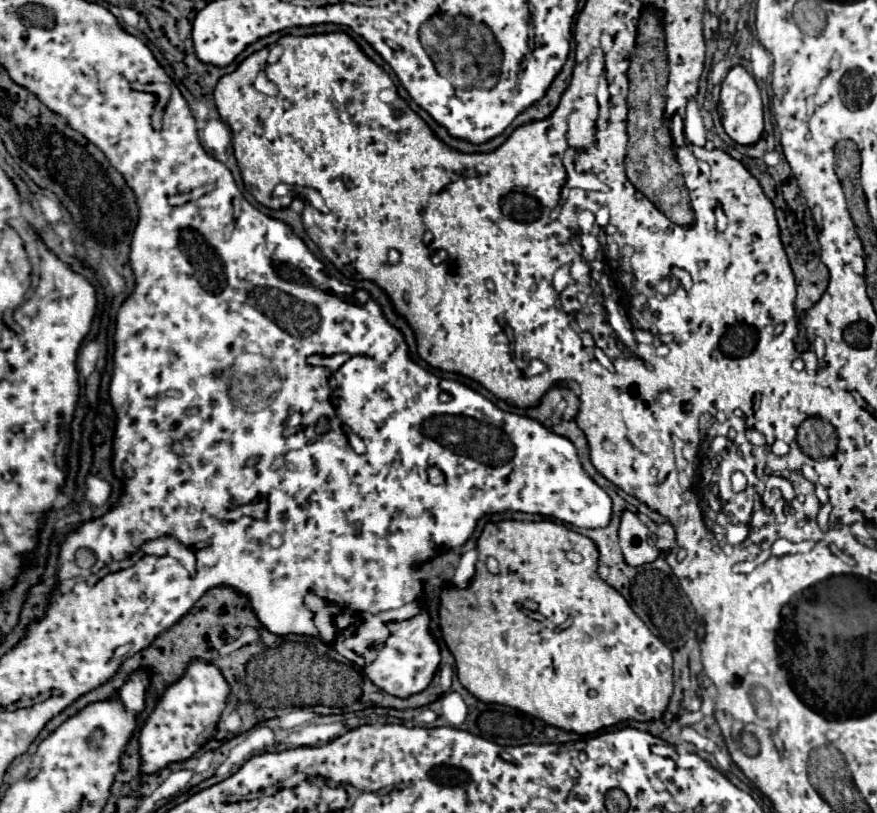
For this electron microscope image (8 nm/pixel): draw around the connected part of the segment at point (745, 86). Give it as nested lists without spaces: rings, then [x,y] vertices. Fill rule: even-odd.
[[[734,67],[728,77],[722,83],[722,93],[720,93],[720,105],[718,105],[720,117],[722,117],[722,127],[730,135],[732,141],[738,145],[756,145],[764,133],[764,119],[762,119],[762,99],[760,99],[760,89],[752,75],[744,67]]]

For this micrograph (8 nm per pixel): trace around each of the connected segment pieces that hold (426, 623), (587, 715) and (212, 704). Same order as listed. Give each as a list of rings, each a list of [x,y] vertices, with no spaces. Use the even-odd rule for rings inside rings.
[[[422,613],[410,621],[392,621],[386,625],[390,630],[390,636],[378,655],[378,661],[374,661],[370,667],[366,667],[368,679],[382,691],[386,691],[394,697],[400,697],[400,699],[422,693],[430,685],[441,661],[440,647],[430,631],[430,617],[426,613]]]
[[[543,519],[538,523],[526,523],[526,521],[504,520],[498,523],[488,523],[478,539],[478,567],[476,567],[476,577],[474,581],[468,585],[468,589],[456,589],[456,587],[448,587],[446,591],[442,591],[442,605],[440,605],[440,627],[444,633],[444,641],[448,645],[448,649],[452,651],[454,659],[456,659],[456,675],[462,683],[464,689],[468,689],[478,701],[482,703],[500,703],[500,705],[508,705],[512,709],[524,711],[532,717],[538,717],[542,721],[546,721],[548,725],[566,729],[566,731],[574,731],[580,735],[590,735],[596,733],[604,727],[616,725],[620,721],[626,719],[636,719],[636,721],[644,722],[657,720],[662,717],[666,711],[666,703],[670,701],[672,695],[672,653],[670,649],[666,649],[666,645],[661,639],[656,639],[656,635],[646,627],[646,623],[632,611],[632,607],[620,599],[622,595],[616,593],[610,585],[606,585],[602,579],[592,577],[594,570],[597,568],[599,553],[597,547],[588,537],[584,537],[580,533],[576,533],[573,529],[565,526],[563,523],[555,522],[550,519]],[[494,557],[500,563],[500,573],[492,575],[486,569],[486,559]],[[522,603],[528,611],[540,613],[544,615],[542,621],[530,619],[526,617],[516,605]],[[568,617],[578,617],[576,621],[572,621],[570,627],[566,627],[564,631],[556,631]]]
[[[190,661],[186,673],[170,685],[158,699],[156,707],[148,715],[140,731],[140,773],[152,775],[168,767],[170,763],[190,759],[200,747],[204,747],[216,731],[216,723],[226,707],[230,695],[230,683],[224,673],[210,665],[210,661]]]

